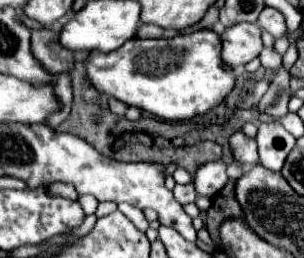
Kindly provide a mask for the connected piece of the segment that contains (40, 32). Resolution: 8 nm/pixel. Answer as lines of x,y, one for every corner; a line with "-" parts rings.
50,27
42,29
30,29
32,33
32,51
36,59
50,71
50,73
64,73
68,71
68,65
72,65
72,53
70,49
64,49
58,41
58,33

